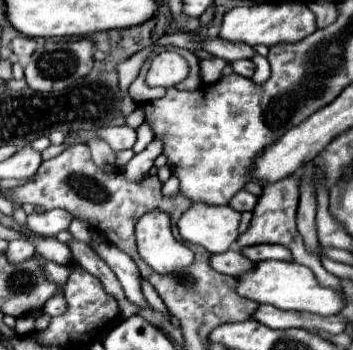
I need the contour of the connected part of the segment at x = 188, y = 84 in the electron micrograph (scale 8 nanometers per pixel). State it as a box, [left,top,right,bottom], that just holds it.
[177,48,201,92]

